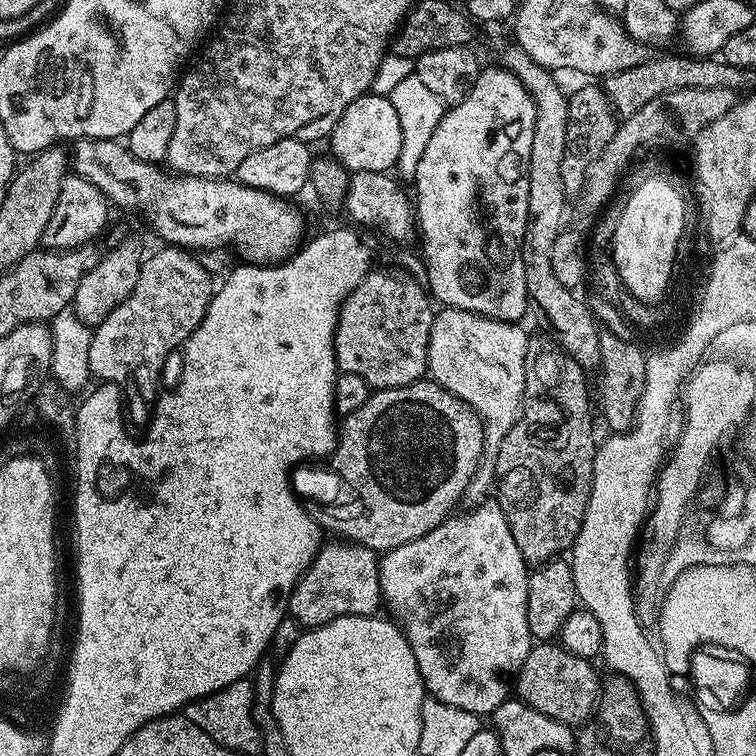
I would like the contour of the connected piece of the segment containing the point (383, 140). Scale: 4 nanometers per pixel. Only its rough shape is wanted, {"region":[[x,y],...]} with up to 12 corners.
{"region":[[387,95],[346,106],[330,134],[349,173],[395,169],[402,127]]}

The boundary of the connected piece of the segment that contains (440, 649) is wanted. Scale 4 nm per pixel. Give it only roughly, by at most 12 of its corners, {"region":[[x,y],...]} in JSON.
{"region":[[495,499],[379,557],[425,691],[488,716],[534,646]]}

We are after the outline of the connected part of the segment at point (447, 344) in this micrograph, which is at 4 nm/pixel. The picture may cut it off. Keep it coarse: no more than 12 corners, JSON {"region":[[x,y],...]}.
{"region":[[441,307],[427,375],[495,450],[520,417],[529,333]]}

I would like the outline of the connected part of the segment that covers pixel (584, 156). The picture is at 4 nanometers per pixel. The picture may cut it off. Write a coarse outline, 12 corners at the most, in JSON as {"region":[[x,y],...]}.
{"region":[[603,87],[568,96],[562,186],[583,193],[618,117]]}

